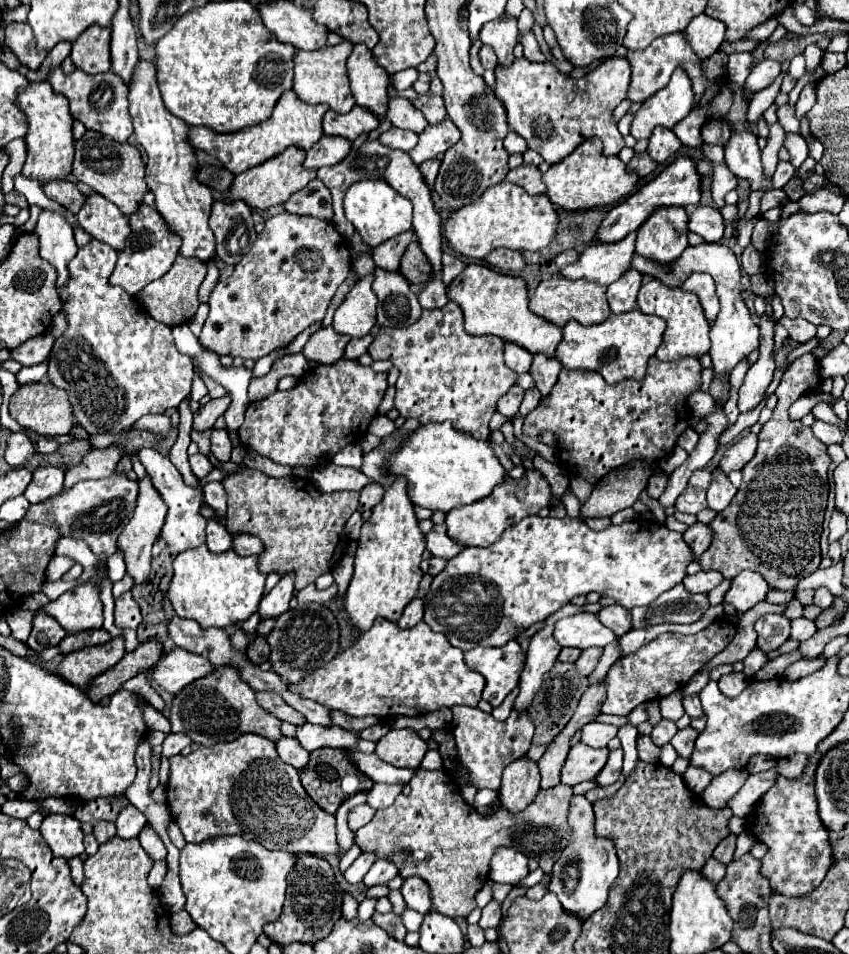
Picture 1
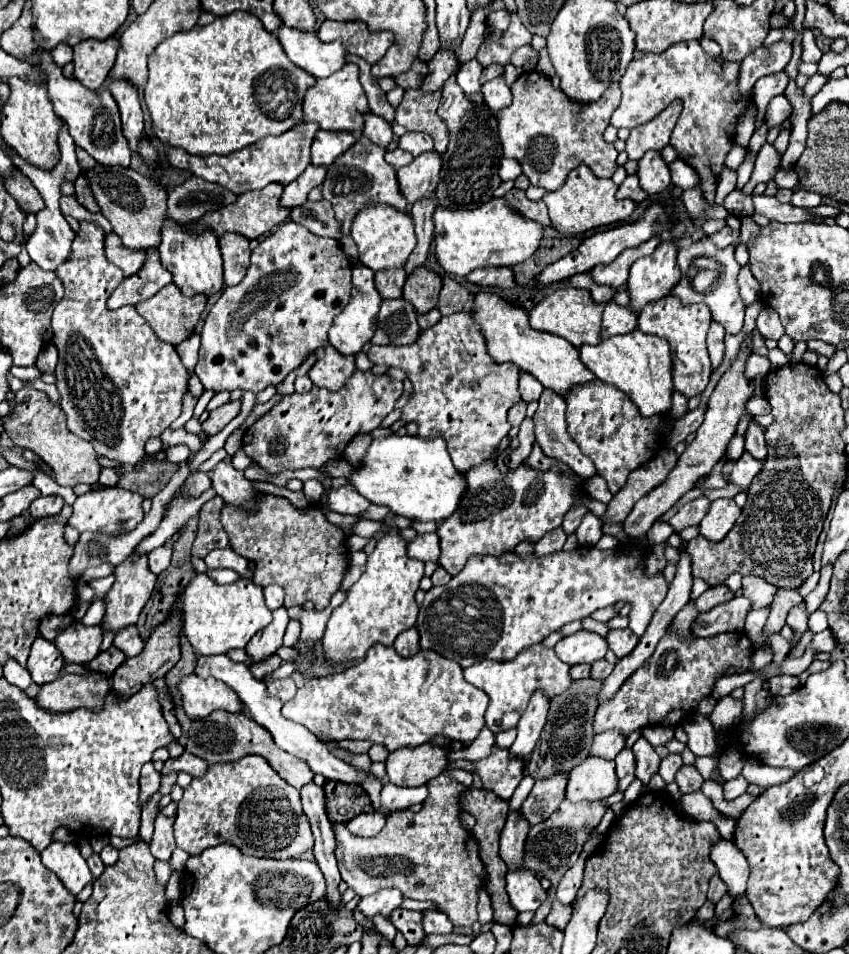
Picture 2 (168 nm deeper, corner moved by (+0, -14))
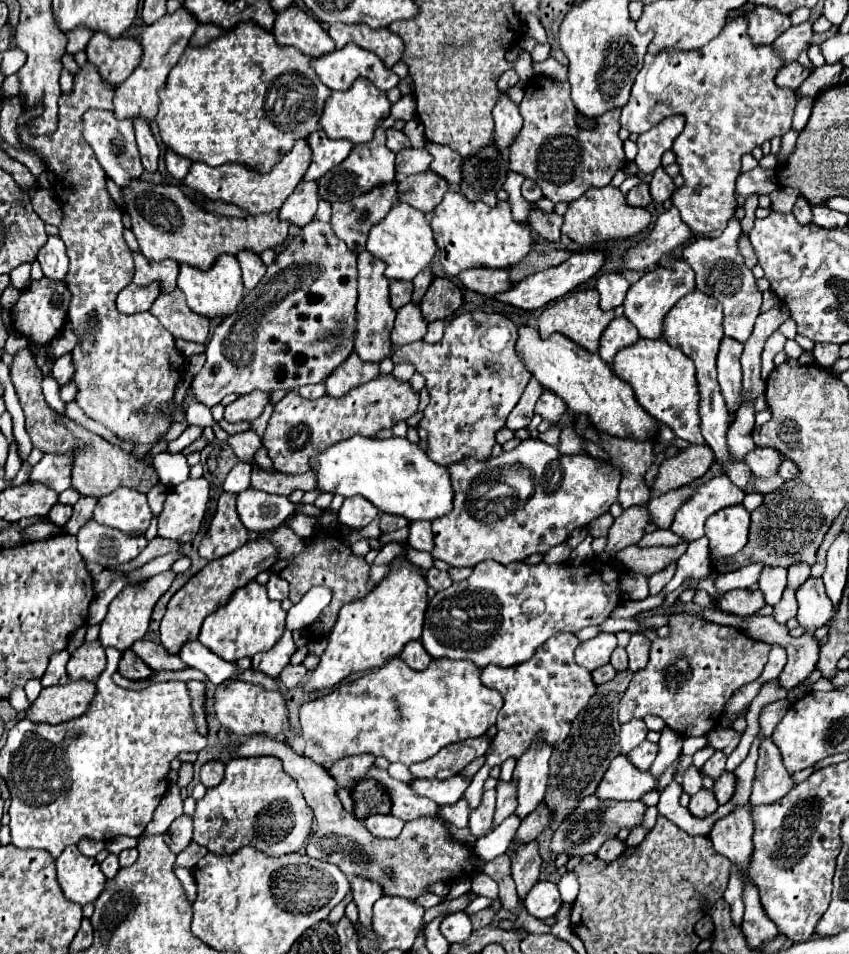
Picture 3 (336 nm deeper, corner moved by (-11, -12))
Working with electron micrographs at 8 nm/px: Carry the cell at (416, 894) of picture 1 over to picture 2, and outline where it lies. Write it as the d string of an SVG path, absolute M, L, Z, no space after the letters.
M423 914L421 926L425 934L451 934L453 924L445 914Z

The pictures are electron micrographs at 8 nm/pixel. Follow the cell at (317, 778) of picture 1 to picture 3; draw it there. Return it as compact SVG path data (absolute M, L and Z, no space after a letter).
M370 778L356 784L352 790L354 798L354 814L358 820L364 820L372 814L390 814L392 800L388 798L388 792L380 782L374 782Z

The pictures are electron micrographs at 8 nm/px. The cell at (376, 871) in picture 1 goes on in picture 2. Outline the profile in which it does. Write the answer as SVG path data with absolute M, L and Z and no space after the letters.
M383 888L381 892L375 892L373 896L365 896L359 902L359 910L365 916L375 916L375 914L385 914L389 916L395 908L401 906L401 892L397 888Z

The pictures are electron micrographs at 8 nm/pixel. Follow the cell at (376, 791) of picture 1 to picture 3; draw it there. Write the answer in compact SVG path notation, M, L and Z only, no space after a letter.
M456 774L446 780L416 780L412 784L412 790L434 800L438 806L452 806L464 796L470 782L472 778L462 778L460 774Z

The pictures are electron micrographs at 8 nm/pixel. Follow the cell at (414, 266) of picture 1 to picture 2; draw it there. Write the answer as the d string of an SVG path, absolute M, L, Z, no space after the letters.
M421 266L407 276L403 286L403 298L411 302L419 314L425 314L437 306L439 290L441 290L441 278L435 272Z

